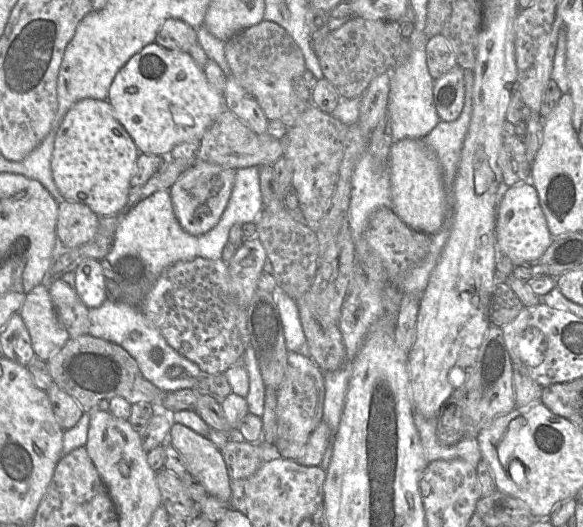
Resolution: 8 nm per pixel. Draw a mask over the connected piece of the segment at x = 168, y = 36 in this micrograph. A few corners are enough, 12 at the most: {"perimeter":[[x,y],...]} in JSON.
{"perimeter":[[166,19],[155,42],[189,53],[197,29],[180,19]]}

